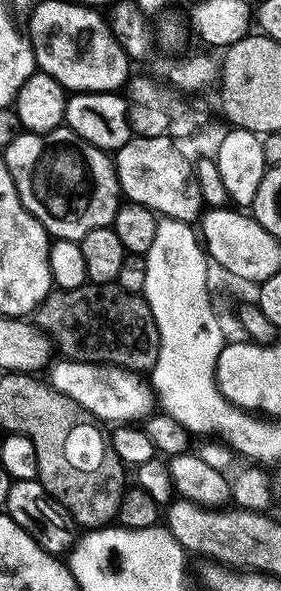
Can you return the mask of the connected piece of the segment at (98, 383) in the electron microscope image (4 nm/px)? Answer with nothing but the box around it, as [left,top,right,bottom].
[47,361,151,424]

